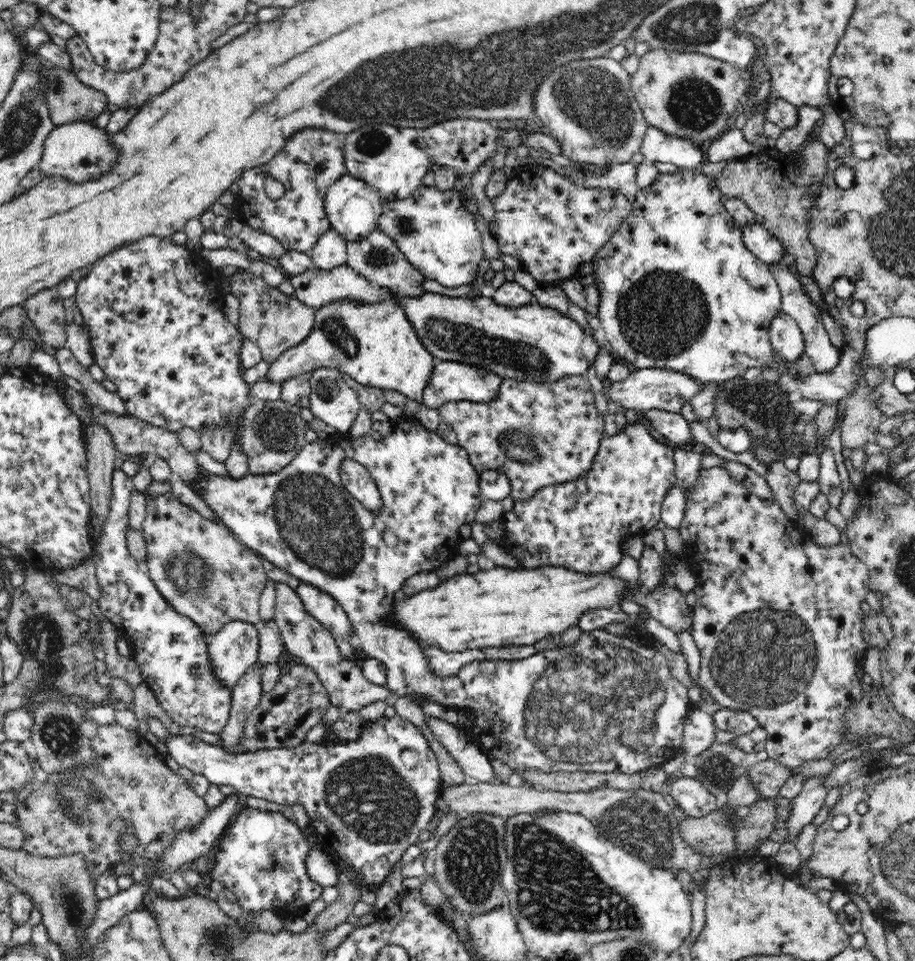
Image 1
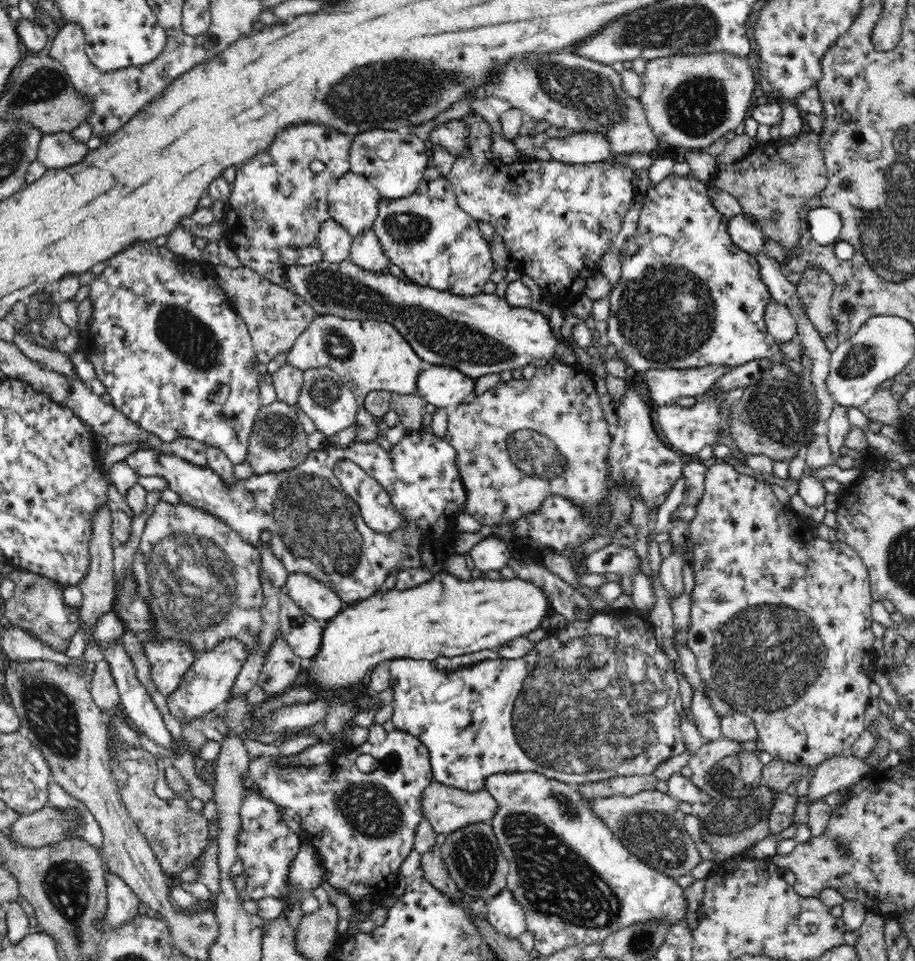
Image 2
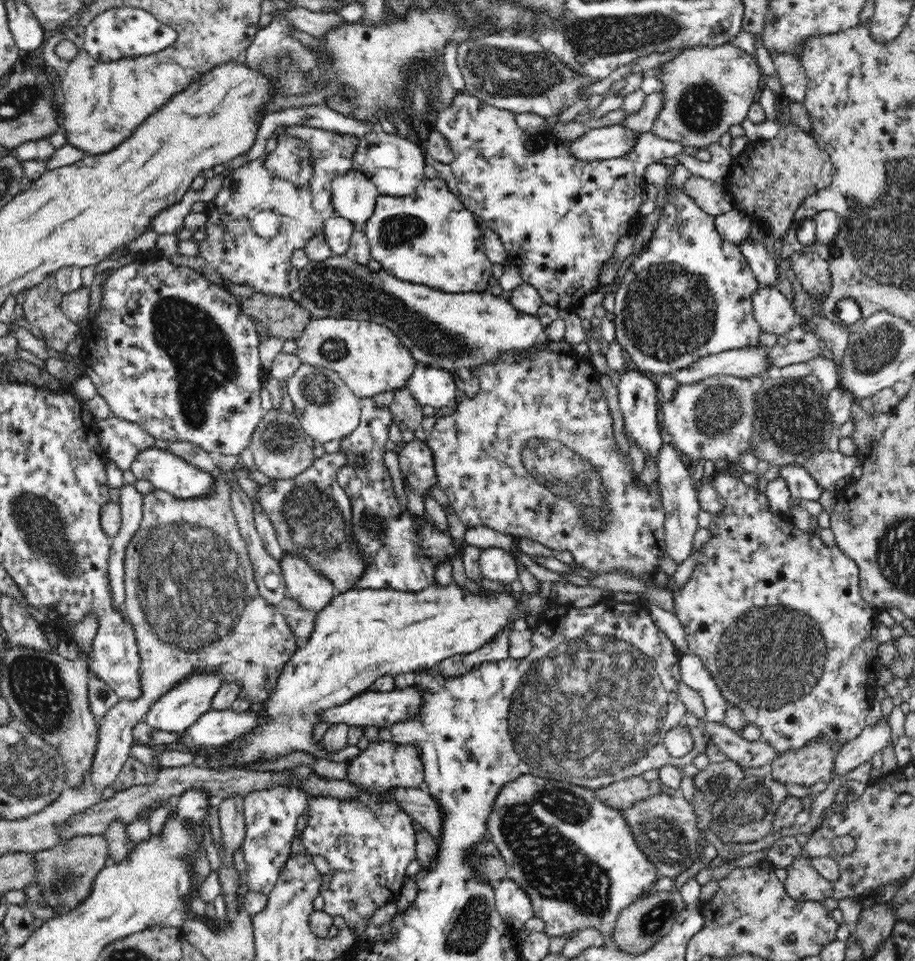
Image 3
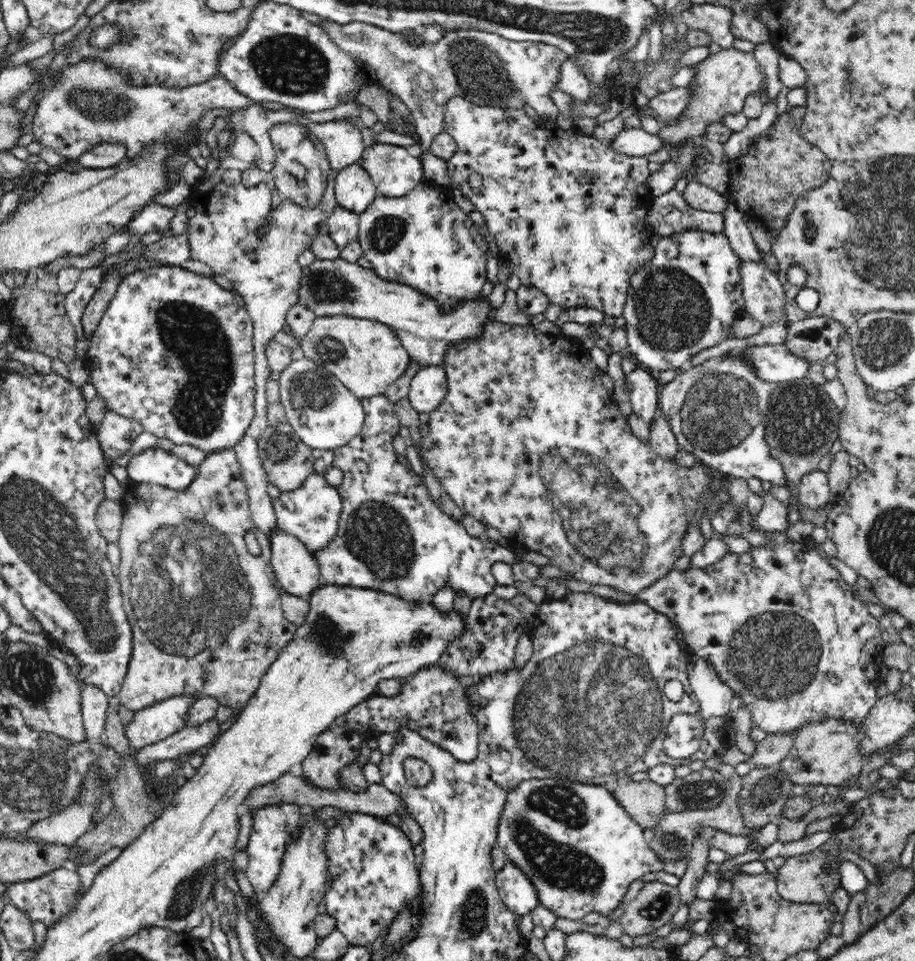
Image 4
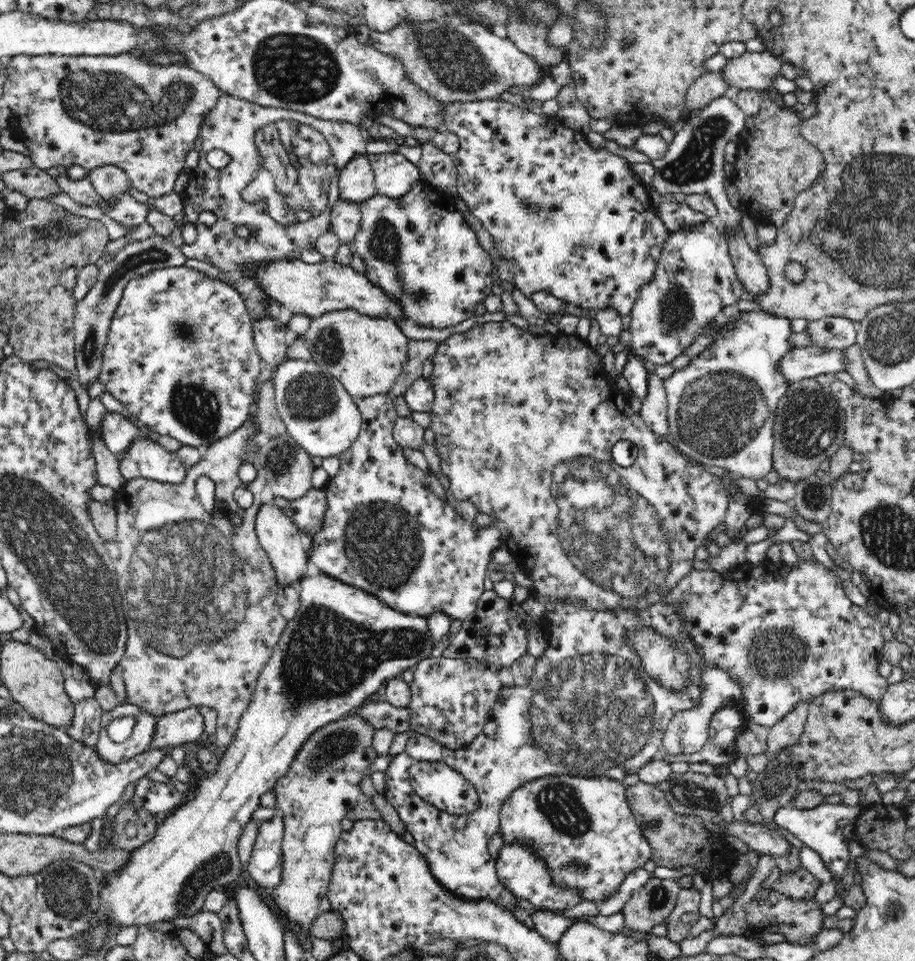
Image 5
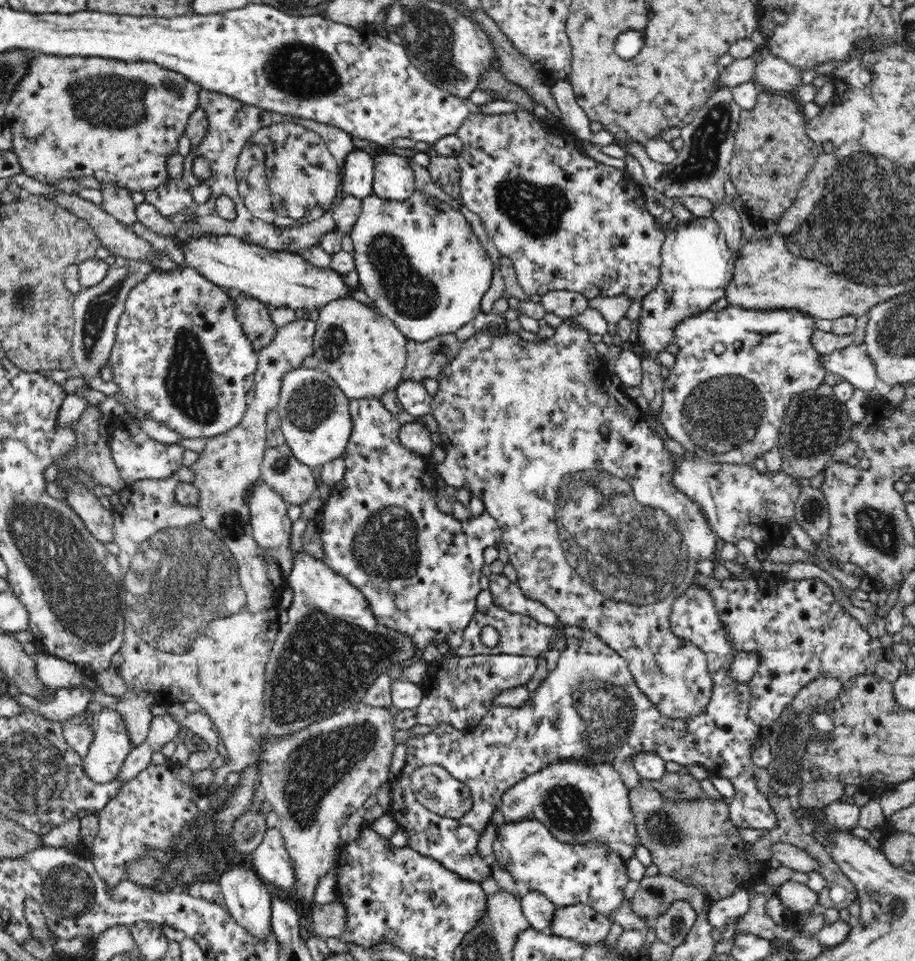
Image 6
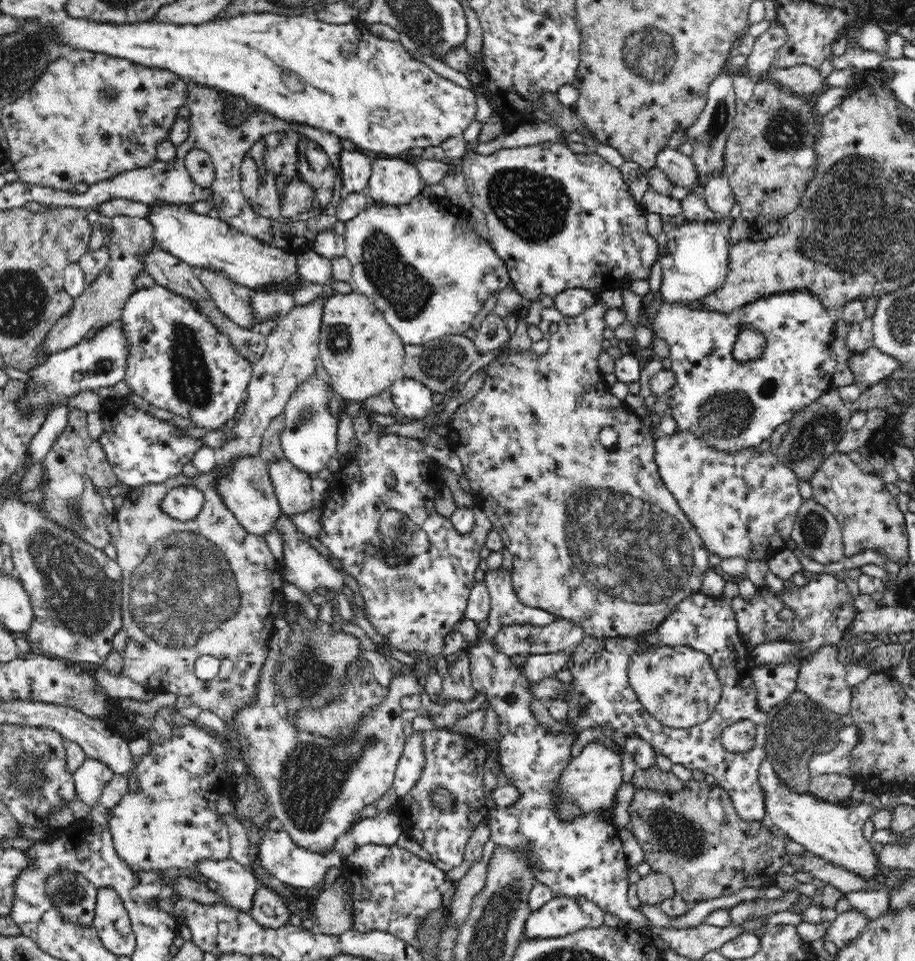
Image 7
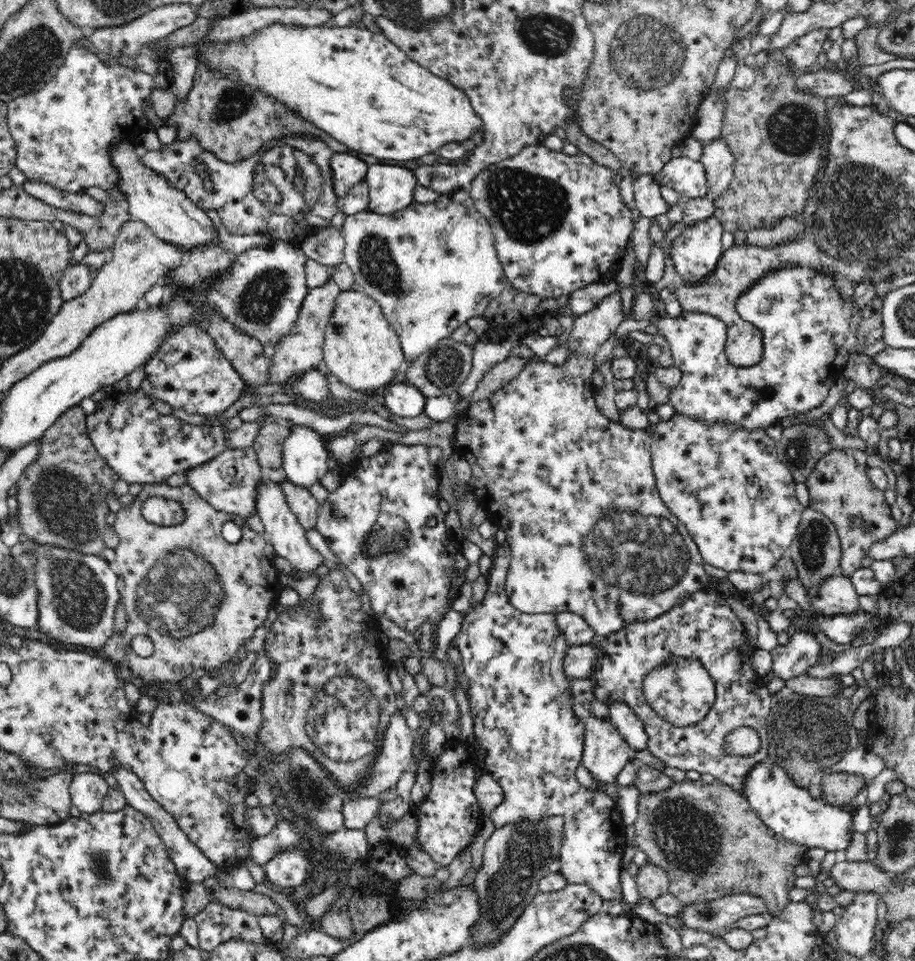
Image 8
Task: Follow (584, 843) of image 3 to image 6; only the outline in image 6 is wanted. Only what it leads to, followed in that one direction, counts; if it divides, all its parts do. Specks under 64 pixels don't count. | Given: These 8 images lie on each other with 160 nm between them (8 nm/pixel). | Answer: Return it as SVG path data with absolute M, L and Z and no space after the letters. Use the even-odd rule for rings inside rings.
M565 759L551 763L547 768L528 776L506 790L501 797L499 810L506 822L514 822L514 820L527 817L539 820L562 842L584 844L584 842L595 840L617 852L625 862L634 856L634 846L637 840L636 823L631 814L629 788L624 785L613 763L596 763L596 761L590 763L590 761L578 761L578 759Z

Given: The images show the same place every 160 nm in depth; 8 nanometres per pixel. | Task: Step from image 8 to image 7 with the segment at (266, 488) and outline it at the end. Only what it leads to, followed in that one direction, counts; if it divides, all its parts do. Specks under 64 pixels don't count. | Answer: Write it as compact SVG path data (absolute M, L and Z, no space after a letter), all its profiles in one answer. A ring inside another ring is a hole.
M280 512L280 516L274 520L274 526L276 531L282 536L282 554L284 555L282 569L285 580L296 584L296 586L305 593L312 592L312 590L320 590L330 594L337 590L347 591L344 584L344 582L346 582L344 576L338 569L334 569L329 559L322 556L322 554L316 551L307 541L308 538L300 532L292 521L292 517Z

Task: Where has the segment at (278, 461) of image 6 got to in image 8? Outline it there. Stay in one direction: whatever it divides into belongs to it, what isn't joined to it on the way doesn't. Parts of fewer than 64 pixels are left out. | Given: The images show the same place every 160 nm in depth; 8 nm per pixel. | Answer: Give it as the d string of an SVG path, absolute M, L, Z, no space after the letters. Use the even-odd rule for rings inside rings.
M286 478L280 483L289 507L305 531L316 529L319 504L310 493L310 489L290 483L290 481L286 481Z

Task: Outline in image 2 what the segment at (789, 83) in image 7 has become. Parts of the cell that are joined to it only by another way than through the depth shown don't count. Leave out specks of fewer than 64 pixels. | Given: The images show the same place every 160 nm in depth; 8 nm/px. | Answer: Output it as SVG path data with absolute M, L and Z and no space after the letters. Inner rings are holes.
M718 52L718 53L703 53L698 55L673 55L670 57L657 58L647 61L644 77L641 78L642 94L639 101L645 108L647 121L652 127L654 134L658 140L662 142L666 148L676 150L678 148L690 148L696 150L706 150L711 144L714 144L718 138L724 136L727 132L732 132L738 128L739 124L744 121L750 113L750 102L752 102L752 94L754 94L754 67L748 63L748 57L740 57L734 53Z

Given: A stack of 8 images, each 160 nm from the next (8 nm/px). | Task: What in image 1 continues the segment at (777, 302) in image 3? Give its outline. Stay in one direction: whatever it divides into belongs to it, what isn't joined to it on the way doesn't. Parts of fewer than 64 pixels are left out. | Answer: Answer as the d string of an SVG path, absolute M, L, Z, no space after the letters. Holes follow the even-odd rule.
M784 310L771 321L769 336L774 352L787 360L796 362L803 359L804 338L798 324Z

